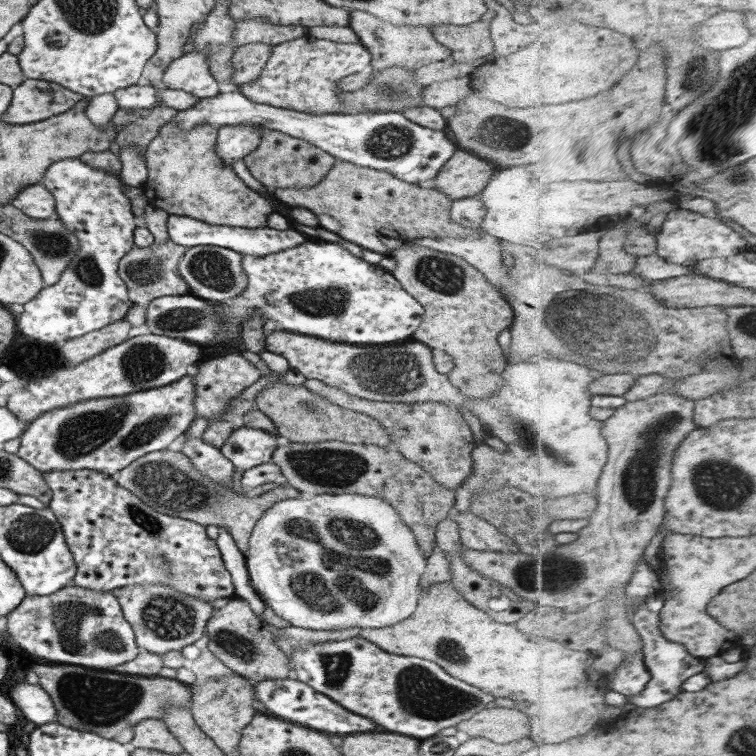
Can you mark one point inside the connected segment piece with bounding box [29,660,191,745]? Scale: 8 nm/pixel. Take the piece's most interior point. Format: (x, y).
(109, 704)

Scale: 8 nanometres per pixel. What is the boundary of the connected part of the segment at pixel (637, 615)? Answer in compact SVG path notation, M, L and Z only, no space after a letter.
M655 593L647 597L647 601L641 604L638 610L633 613L632 622L637 632L642 636L641 640L644 644L644 662L651 673L651 682L649 688L643 690L637 696L627 696L631 703L639 705L643 708L653 708L653 706L661 706L669 700L673 700L677 694L681 694L683 690L683 682L699 672L703 672L705 668L705 660L693 656L685 645L676 643L668 639L662 631L662 610L666 600L661 595Z

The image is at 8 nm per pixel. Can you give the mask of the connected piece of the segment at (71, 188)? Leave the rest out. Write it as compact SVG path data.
M63 158L53 162L45 169L39 182L55 200L55 215L65 230L71 231L77 239L76 255L60 273L58 282L44 286L36 296L23 304L22 317L15 319L15 325L21 336L29 336L39 342L57 342L82 337L88 332L102 329L116 320L123 319L127 308L132 306L127 297L127 286L116 274L120 258L132 250L132 233L135 220L131 212L129 198L123 193L123 183L119 174L90 167L79 158Z

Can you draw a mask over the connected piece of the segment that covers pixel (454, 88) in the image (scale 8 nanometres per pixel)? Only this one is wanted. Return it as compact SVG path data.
M468 76L450 81L434 81L420 91L421 104L433 109L455 105L470 93L470 86Z

